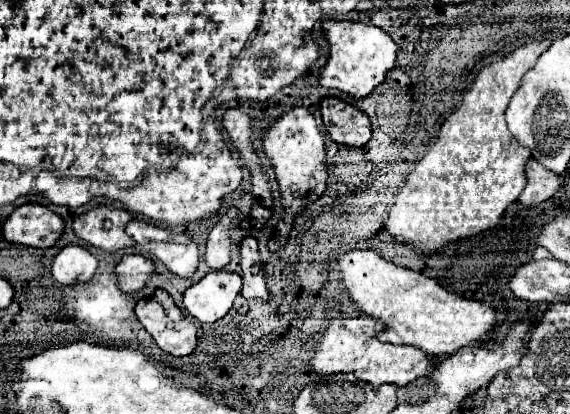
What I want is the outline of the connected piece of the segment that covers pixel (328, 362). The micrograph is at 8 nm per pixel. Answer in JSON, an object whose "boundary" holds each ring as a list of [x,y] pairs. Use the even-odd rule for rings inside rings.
{"boundary":[[[371,316],[331,320],[317,350],[313,352],[311,368],[319,376],[351,372],[351,374],[357,374],[359,380],[369,382],[373,388],[379,388],[381,384],[405,386],[421,376],[429,376],[433,372],[435,364],[433,364],[433,360],[429,360],[427,352],[413,348],[413,346],[395,346],[389,342],[377,340],[377,332],[383,332],[383,330],[385,330],[385,324],[381,324],[379,320],[373,320]]]}

